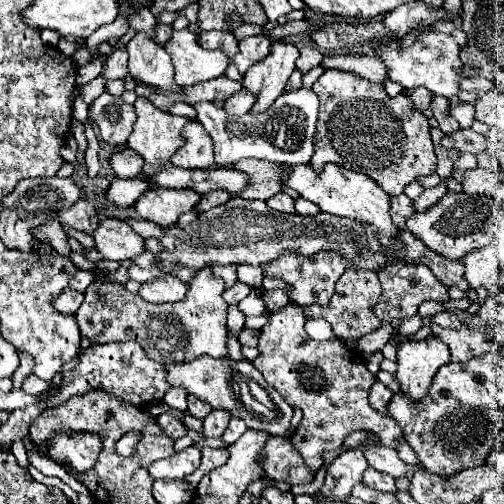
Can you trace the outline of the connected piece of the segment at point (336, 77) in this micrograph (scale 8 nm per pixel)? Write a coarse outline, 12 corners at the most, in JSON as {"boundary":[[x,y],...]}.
{"boundary":[[326,70],[316,172],[334,162],[386,194],[436,170],[408,96]]}

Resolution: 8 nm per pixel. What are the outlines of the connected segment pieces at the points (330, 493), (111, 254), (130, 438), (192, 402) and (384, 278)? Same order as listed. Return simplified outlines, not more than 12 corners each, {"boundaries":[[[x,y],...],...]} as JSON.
{"boundaries":[[[366,444],[344,452],[326,470],[320,494],[344,500],[368,468]],[[106,218],[92,234],[106,260],[144,252],[144,238],[124,220]],[[128,432],[116,444],[118,454],[130,456],[140,442],[140,432]],[[188,396],[188,410],[202,420],[212,408],[196,396]],[[394,262],[378,270],[384,322],[410,318],[424,300],[448,300],[426,266]]]}

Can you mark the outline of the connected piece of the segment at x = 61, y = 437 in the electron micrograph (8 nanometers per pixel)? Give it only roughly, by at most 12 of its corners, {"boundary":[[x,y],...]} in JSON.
{"boundary":[[58,434],[48,456],[86,472],[98,460],[98,434]]}

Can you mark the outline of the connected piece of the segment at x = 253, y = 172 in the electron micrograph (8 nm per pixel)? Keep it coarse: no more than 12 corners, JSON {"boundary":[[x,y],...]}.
{"boundary":[[238,160],[250,182],[238,198],[268,200],[282,190],[286,168],[266,160]]}

